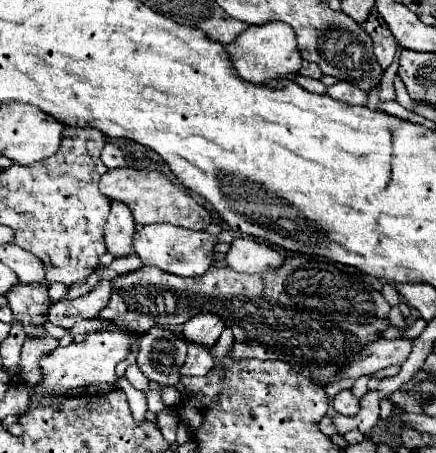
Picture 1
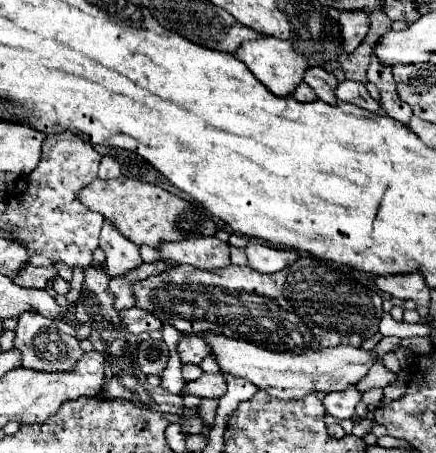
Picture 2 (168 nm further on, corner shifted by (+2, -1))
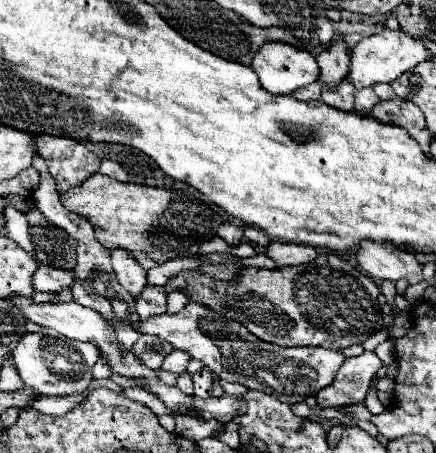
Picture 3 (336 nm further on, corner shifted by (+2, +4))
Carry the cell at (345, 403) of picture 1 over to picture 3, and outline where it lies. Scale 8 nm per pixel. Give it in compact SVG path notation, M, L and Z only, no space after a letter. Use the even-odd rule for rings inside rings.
M364 352L356 358L348 358L336 378L334 384L322 388L316 394L320 406L348 406L354 402L364 402L364 396L370 386L370 378L382 368L382 360L374 352Z

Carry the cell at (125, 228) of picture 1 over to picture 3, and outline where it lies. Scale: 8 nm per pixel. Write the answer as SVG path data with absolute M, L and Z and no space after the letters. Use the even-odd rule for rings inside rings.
M120 248L112 250L112 266L118 282L126 288L126 292L138 298L146 286L146 270L134 258L130 258L126 250Z

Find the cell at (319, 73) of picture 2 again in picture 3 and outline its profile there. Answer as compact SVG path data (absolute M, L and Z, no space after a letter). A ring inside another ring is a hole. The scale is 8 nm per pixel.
M342 80L342 84L336 90L322 90L322 100L336 110L354 112L354 94L356 88L348 80Z

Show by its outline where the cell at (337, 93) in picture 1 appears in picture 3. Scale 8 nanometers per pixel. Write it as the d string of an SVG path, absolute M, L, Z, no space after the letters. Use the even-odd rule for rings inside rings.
M362 88L356 92L356 112L362 116L370 116L370 110L380 102L380 98L374 94L372 88Z

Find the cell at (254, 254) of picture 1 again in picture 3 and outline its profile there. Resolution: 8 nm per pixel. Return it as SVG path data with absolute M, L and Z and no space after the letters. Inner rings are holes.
M272 242L268 246L268 256L278 262L278 266L300 266L306 262L314 262L318 258L318 250L314 246L302 246L292 242Z

